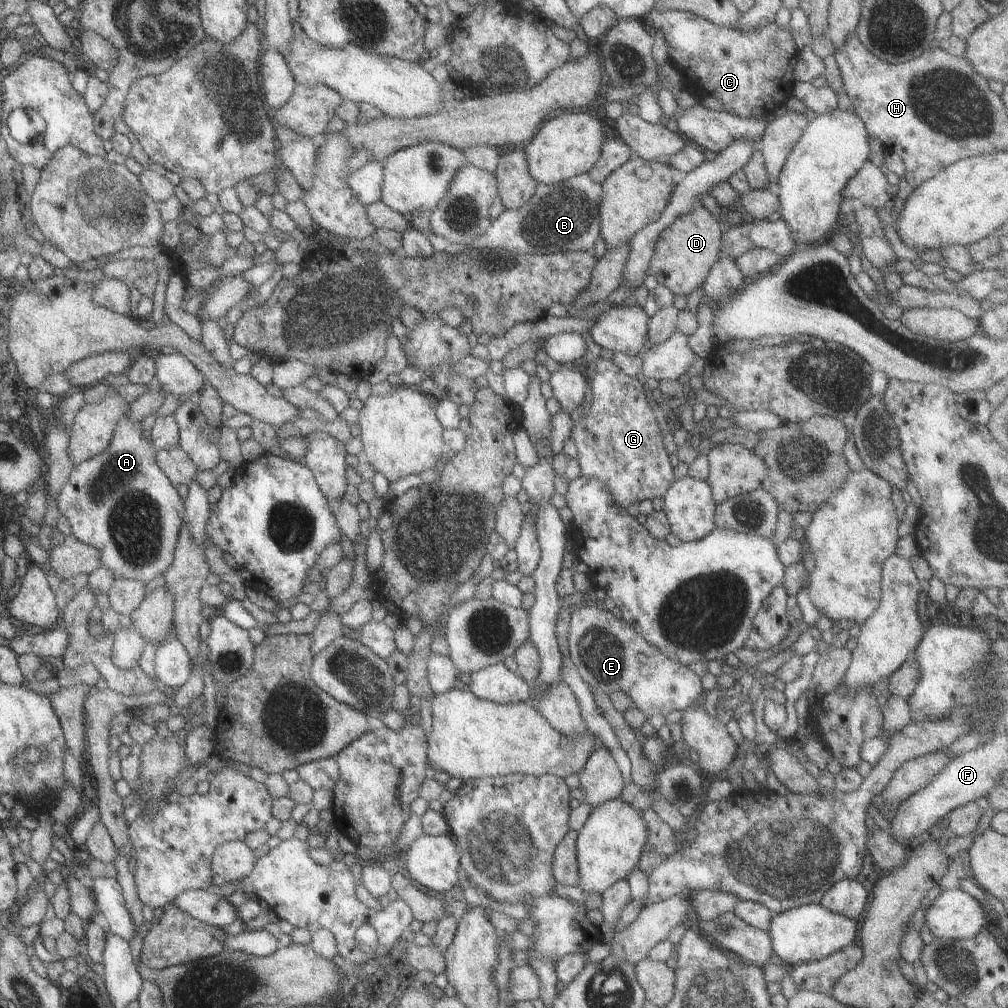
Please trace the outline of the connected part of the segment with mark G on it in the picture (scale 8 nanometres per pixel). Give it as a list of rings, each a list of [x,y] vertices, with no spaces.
[[[599,356],[593,360],[593,374],[589,378],[589,394],[592,391],[592,396],[589,398],[585,414],[581,414],[579,422],[571,426],[568,435],[576,446],[580,474],[587,478],[597,478],[609,492],[613,504],[621,508],[662,496],[675,478],[672,474],[673,468],[667,459],[668,455],[661,443],[663,430],[658,428],[653,409],[645,400],[642,384],[635,377],[625,376],[611,359],[605,360]]]

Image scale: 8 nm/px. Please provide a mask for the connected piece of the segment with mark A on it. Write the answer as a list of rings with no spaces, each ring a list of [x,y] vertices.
[[[123,414],[123,418],[113,428],[105,450],[73,466],[55,500],[59,514],[69,522],[73,538],[99,550],[99,566],[109,570],[115,579],[137,580],[146,585],[155,576],[163,574],[171,564],[183,524],[184,506],[176,487],[159,470],[155,460],[156,451],[150,440],[145,440],[141,434],[139,424],[141,422],[133,422],[133,418]]]

